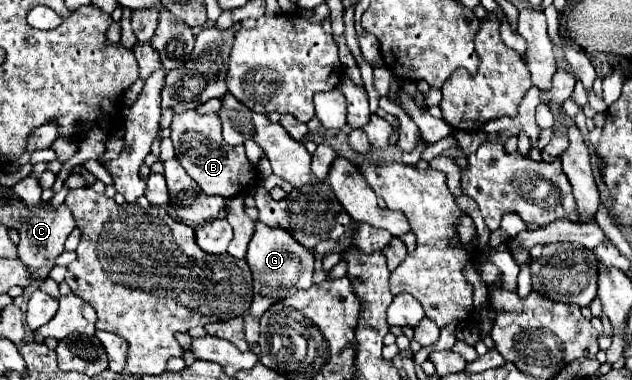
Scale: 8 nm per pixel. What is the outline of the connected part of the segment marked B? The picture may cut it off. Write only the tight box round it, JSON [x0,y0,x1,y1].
[171,109,259,199]

